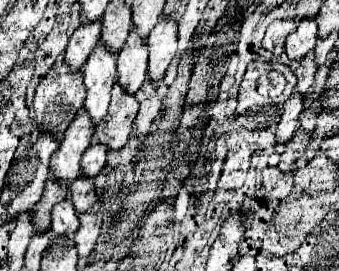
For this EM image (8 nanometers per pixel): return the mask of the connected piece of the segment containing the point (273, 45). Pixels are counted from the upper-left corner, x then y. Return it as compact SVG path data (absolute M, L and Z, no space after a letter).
M283 19L283 21L273 21L267 27L265 39L263 39L263 49L267 49L269 53L273 53L275 57L283 53L283 45L289 33L293 33L297 27L297 23L293 19Z

